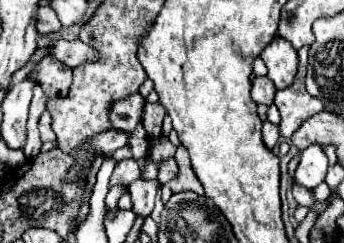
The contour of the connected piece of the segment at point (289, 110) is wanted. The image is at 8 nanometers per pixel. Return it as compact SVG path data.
M309 46L299 48L299 70L293 86L285 90L277 90L275 94L275 106L279 108L281 122L279 122L279 132L285 138L291 138L291 134L309 118L313 112L323 110L323 104L319 98L313 98L305 90L305 70L307 70L307 50Z

